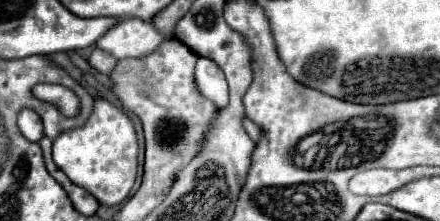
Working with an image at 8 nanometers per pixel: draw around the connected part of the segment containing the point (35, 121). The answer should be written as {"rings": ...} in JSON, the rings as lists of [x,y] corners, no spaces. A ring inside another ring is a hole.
{"rings":[[[23,107],[19,111],[19,117],[17,117],[17,125],[21,129],[21,133],[31,139],[31,141],[39,141],[43,137],[43,123],[41,123],[41,117],[33,111],[33,109],[27,109]]]}

